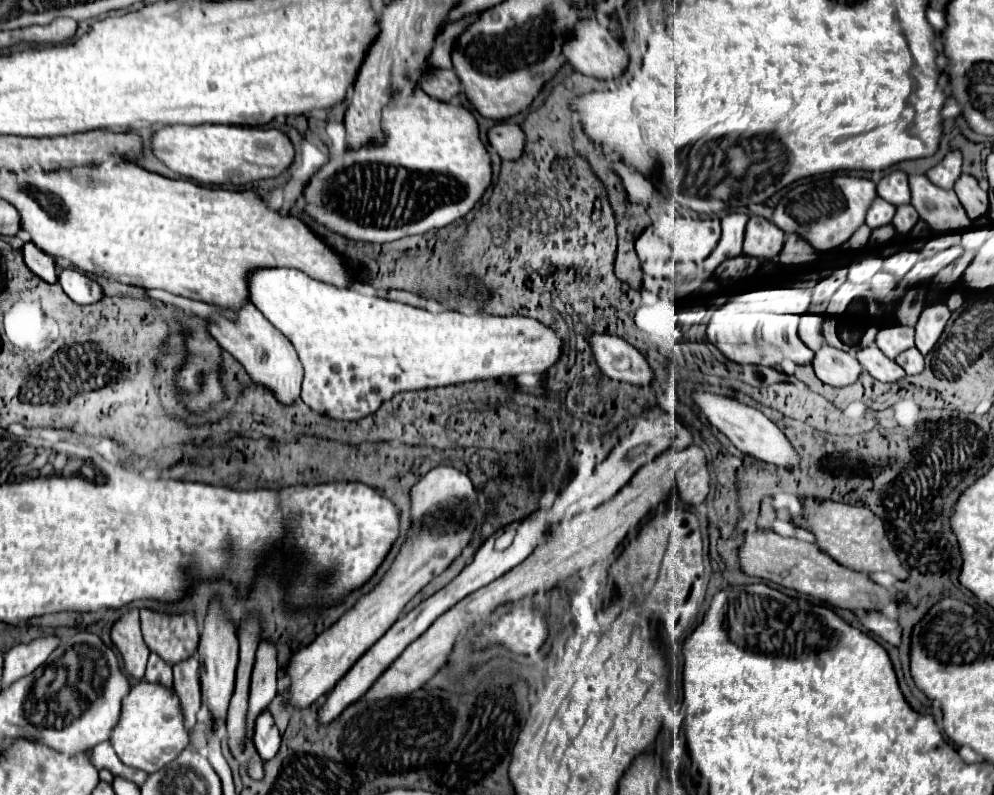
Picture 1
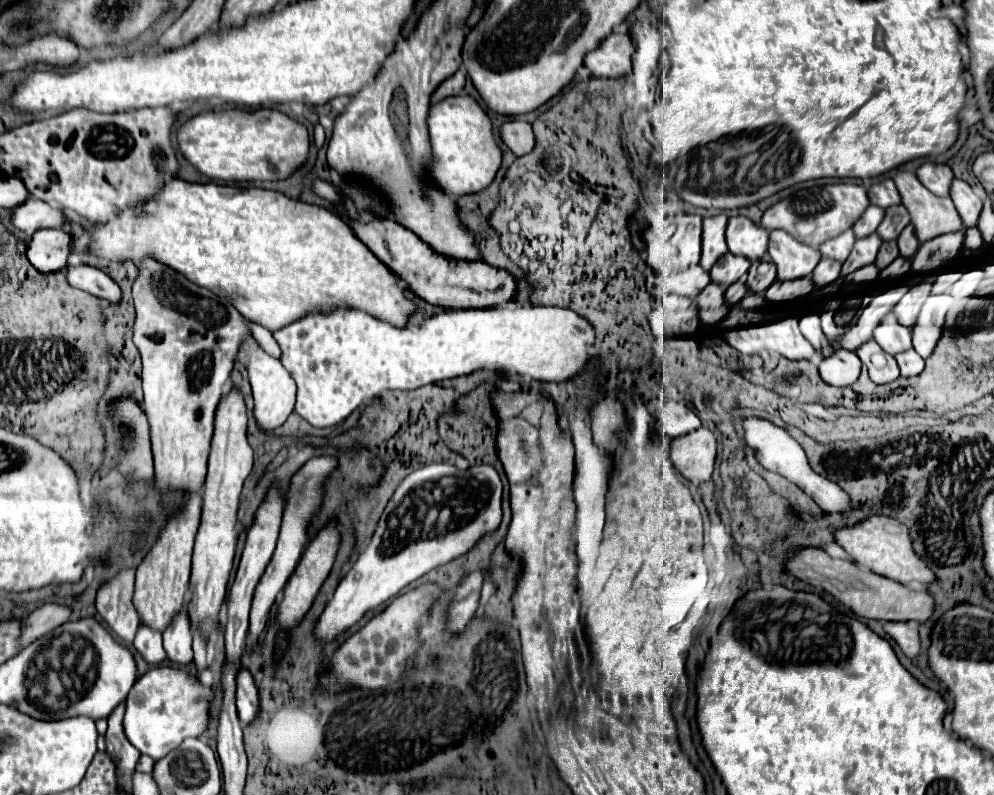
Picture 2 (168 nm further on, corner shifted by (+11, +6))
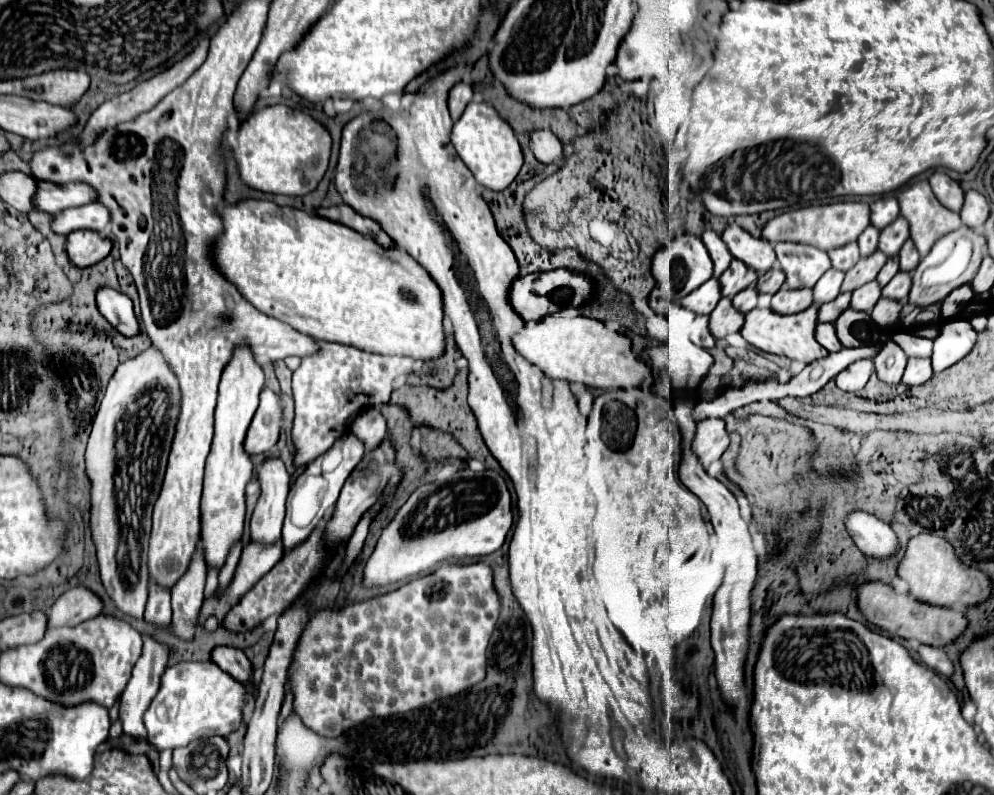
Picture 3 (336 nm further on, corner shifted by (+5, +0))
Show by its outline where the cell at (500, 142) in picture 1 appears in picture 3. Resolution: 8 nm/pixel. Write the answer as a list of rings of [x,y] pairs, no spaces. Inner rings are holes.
[[[535,130],[531,134],[531,140],[535,144],[533,154],[539,162],[553,164],[563,156],[563,142],[551,130]]]

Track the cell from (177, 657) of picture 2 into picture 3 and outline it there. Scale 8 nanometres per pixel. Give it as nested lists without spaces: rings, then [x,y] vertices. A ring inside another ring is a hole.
[[[195,548],[195,558],[191,558],[191,566],[187,574],[175,582],[171,588],[171,606],[173,606],[173,632],[181,640],[191,640],[197,624],[197,614],[203,604],[207,566],[203,566],[203,550]]]

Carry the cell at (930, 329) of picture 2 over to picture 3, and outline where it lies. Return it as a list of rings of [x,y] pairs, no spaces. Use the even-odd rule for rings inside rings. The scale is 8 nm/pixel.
[[[955,318],[941,322],[939,336],[933,340],[933,372],[943,372],[955,362],[963,360],[977,342],[977,332],[969,320]]]

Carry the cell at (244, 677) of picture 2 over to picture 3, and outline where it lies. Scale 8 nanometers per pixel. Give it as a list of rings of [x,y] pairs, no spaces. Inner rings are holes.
[[[217,646],[211,652],[211,660],[215,664],[219,664],[221,670],[229,672],[233,678],[237,678],[239,682],[247,682],[247,678],[251,678],[251,662],[247,660],[247,656],[243,654],[243,650],[239,648],[231,648],[231,646]]]

